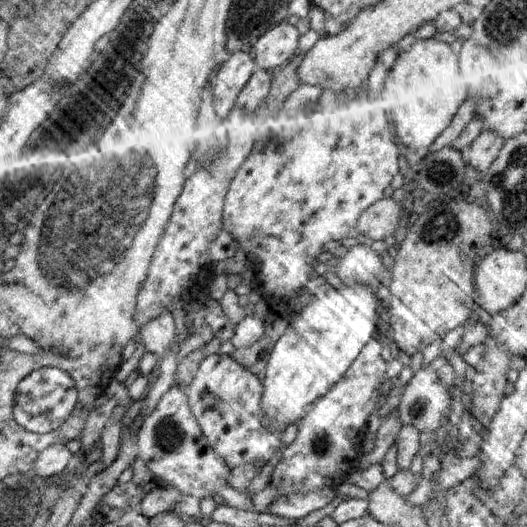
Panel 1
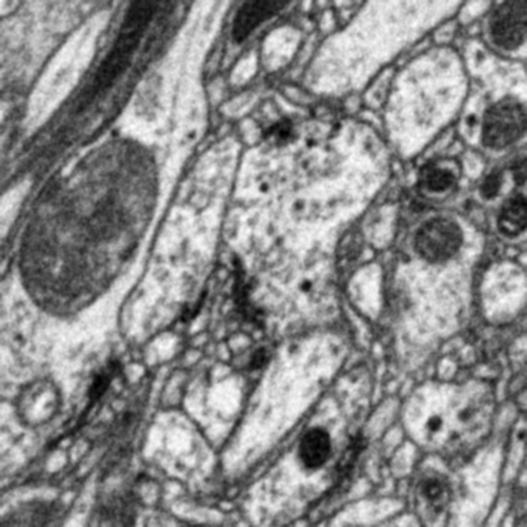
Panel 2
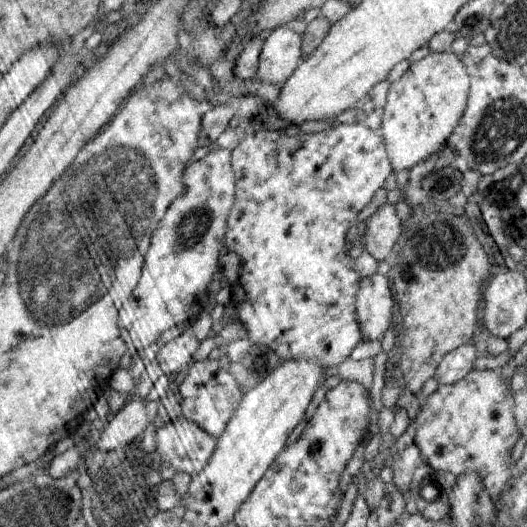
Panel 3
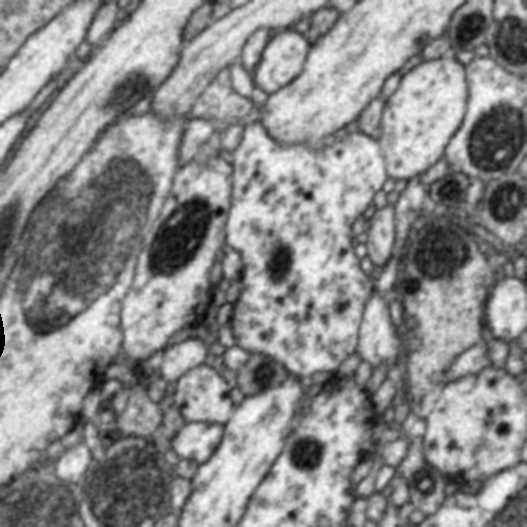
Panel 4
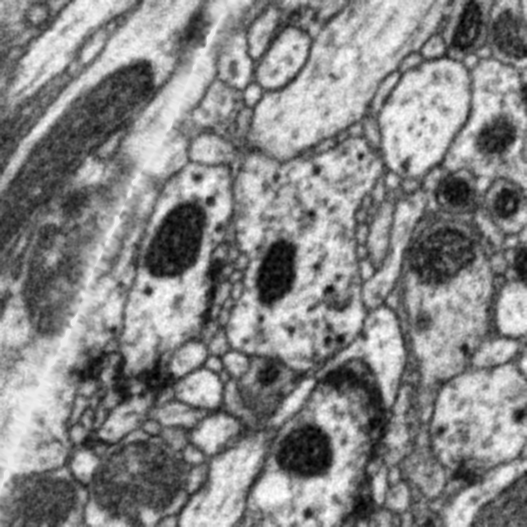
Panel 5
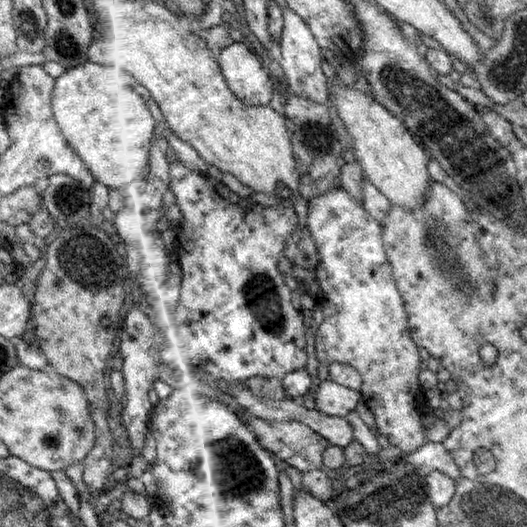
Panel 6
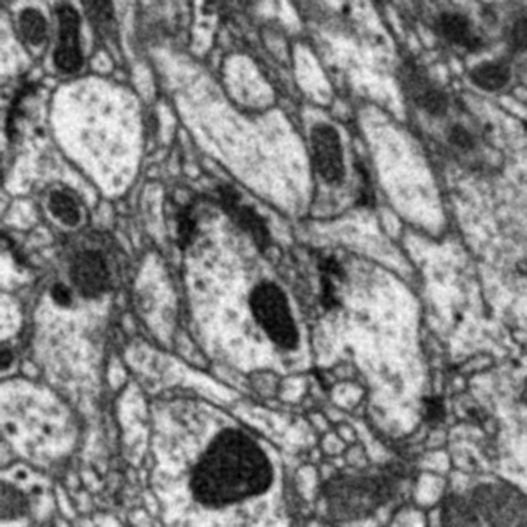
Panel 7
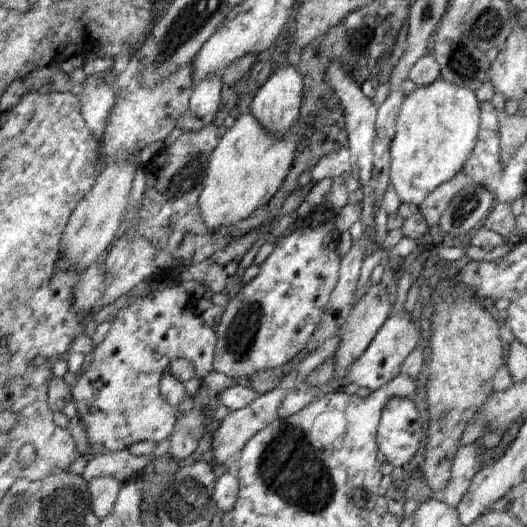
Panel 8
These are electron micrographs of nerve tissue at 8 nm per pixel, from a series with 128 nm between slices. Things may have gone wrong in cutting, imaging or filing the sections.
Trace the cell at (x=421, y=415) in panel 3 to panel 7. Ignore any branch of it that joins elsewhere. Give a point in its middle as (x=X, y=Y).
(x=40, y=428)

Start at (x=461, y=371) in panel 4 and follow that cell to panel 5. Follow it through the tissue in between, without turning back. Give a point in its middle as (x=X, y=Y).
(x=495, y=351)

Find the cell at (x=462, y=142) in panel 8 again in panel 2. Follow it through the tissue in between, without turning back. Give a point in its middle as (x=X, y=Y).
(x=427, y=96)

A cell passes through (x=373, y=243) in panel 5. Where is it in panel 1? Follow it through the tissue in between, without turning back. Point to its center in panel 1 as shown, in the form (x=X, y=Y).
(x=378, y=223)

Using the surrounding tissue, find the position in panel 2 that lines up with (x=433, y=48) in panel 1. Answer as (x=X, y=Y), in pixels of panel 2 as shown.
(x=438, y=47)

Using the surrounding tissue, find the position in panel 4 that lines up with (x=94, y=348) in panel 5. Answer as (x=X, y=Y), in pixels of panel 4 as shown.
(x=92, y=354)

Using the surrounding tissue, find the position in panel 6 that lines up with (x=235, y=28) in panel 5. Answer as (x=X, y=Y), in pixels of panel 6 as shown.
(x=293, y=41)

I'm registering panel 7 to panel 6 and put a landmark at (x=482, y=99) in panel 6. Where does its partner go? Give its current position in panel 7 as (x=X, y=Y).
(x=481, y=93)

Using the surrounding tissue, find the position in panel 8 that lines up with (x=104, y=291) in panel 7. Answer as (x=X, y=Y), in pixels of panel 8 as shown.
(x=422, y=291)

